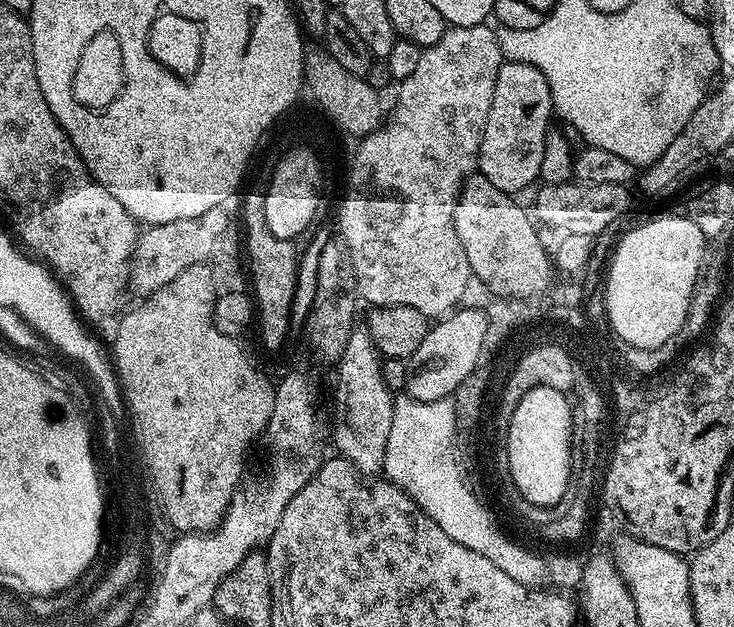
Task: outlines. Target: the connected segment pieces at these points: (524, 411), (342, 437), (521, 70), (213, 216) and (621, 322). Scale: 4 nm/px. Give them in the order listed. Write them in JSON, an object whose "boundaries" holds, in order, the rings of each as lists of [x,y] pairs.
{"boundaries":[[[[538,386],[518,402],[510,418],[507,446],[514,486],[526,501],[550,508],[566,493],[571,476],[573,405],[565,393]]],[[[367,327],[353,328],[346,342],[346,350],[340,355],[335,368],[336,425],[330,428],[331,443],[332,440],[336,443],[335,451],[349,460],[361,477],[375,477],[384,467],[394,392],[386,382],[381,352],[376,348]]],[[[513,60],[504,62],[494,82],[493,102],[482,134],[479,175],[494,182],[498,190],[509,194],[520,194],[516,192],[523,188],[531,189],[540,180],[543,150],[551,120],[554,120],[554,109],[546,74],[529,64]]],[[[221,206],[206,210],[206,214],[198,214],[198,218],[178,218],[178,222],[145,227],[136,240],[136,249],[132,255],[131,291],[135,295],[137,292],[140,298],[149,296],[166,286],[166,282],[174,282],[182,270],[190,270],[190,266],[211,261],[230,227],[228,210]]],[[[671,214],[660,216],[657,220],[648,220],[645,224],[630,229],[628,233],[625,231],[619,237],[606,268],[608,281],[604,284],[604,308],[608,311],[607,323],[610,325],[611,335],[624,339],[630,346],[650,349],[679,337],[686,322],[705,247],[706,237],[693,221]]]]}

